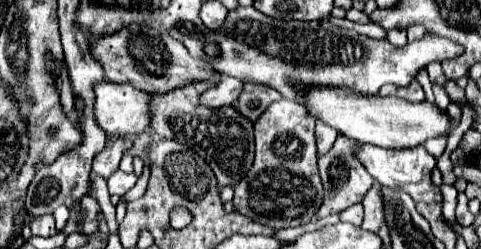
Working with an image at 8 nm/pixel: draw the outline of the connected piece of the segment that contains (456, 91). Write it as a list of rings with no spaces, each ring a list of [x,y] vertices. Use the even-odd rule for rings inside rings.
[[[447,80],[447,82],[445,82],[445,90],[447,90],[447,94],[451,96],[453,102],[463,102],[463,100],[465,100],[465,90],[463,90],[461,86],[457,86],[457,82]]]

